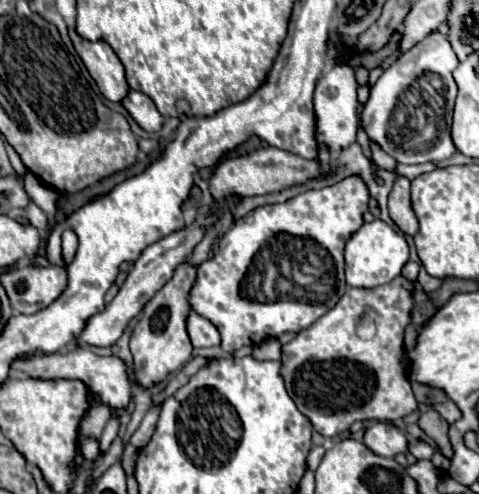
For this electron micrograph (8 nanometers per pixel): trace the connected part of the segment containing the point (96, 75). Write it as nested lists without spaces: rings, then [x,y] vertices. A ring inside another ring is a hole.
[[[70,28],[70,40],[76,52],[80,54],[84,66],[88,68],[90,76],[96,80],[100,92],[110,102],[122,102],[128,96],[130,86],[126,82],[124,66],[120,58],[114,54],[114,50],[102,40],[90,42],[80,38],[74,28]]]

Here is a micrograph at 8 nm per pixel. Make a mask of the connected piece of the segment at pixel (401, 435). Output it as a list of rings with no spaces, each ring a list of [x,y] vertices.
[[[376,422],[376,424],[372,424],[372,426],[366,428],[366,432],[364,432],[364,444],[374,454],[392,458],[396,454],[406,452],[408,438],[406,438],[406,432],[402,428],[392,426],[392,424],[384,424],[384,422]]]

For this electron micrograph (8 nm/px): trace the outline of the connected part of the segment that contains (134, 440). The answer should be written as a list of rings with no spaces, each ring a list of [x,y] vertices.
[[[160,406],[148,410],[148,414],[146,414],[144,420],[142,420],[142,424],[138,426],[138,430],[136,430],[136,432],[132,434],[132,438],[130,438],[130,444],[132,444],[132,446],[142,448],[142,446],[148,444],[148,440],[150,440],[152,434],[154,434],[154,428],[156,428],[158,414],[160,414]]]

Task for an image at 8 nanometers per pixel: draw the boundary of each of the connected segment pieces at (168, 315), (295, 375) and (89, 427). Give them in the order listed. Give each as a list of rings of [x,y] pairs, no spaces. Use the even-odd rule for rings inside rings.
[[[186,260],[176,266],[174,276],[162,286],[162,290],[144,306],[142,318],[130,336],[130,350],[134,354],[134,376],[140,386],[152,386],[164,380],[170,372],[178,370],[190,360],[192,344],[186,332],[186,320],[190,314],[190,290],[196,282],[198,266]]]
[[[398,276],[392,282],[362,290],[348,288],[340,302],[282,346],[284,382],[298,410],[310,418],[312,428],[322,436],[338,436],[356,420],[392,420],[412,414],[418,406],[408,374],[404,330],[412,322],[414,282]],[[370,318],[376,334],[370,340],[358,336],[358,322]]]
[[[103,404],[93,405],[88,412],[88,418],[84,418],[84,426],[80,426],[80,438],[92,436],[99,440],[103,429],[111,418],[110,410]]]

